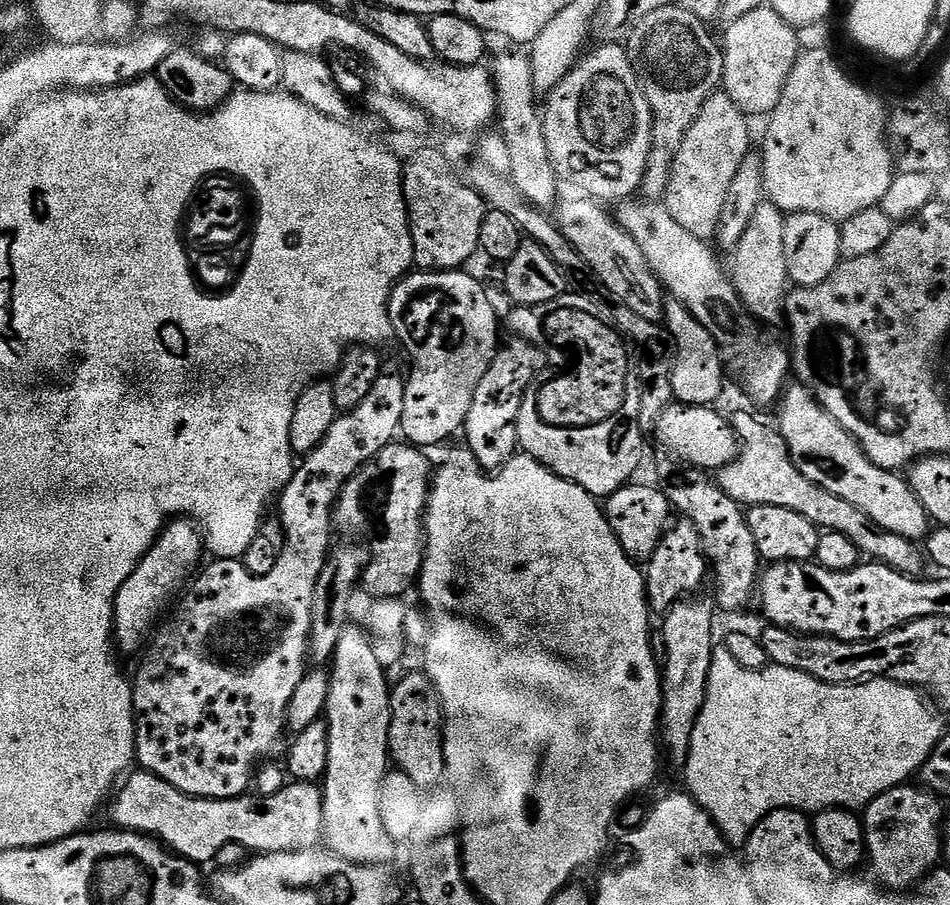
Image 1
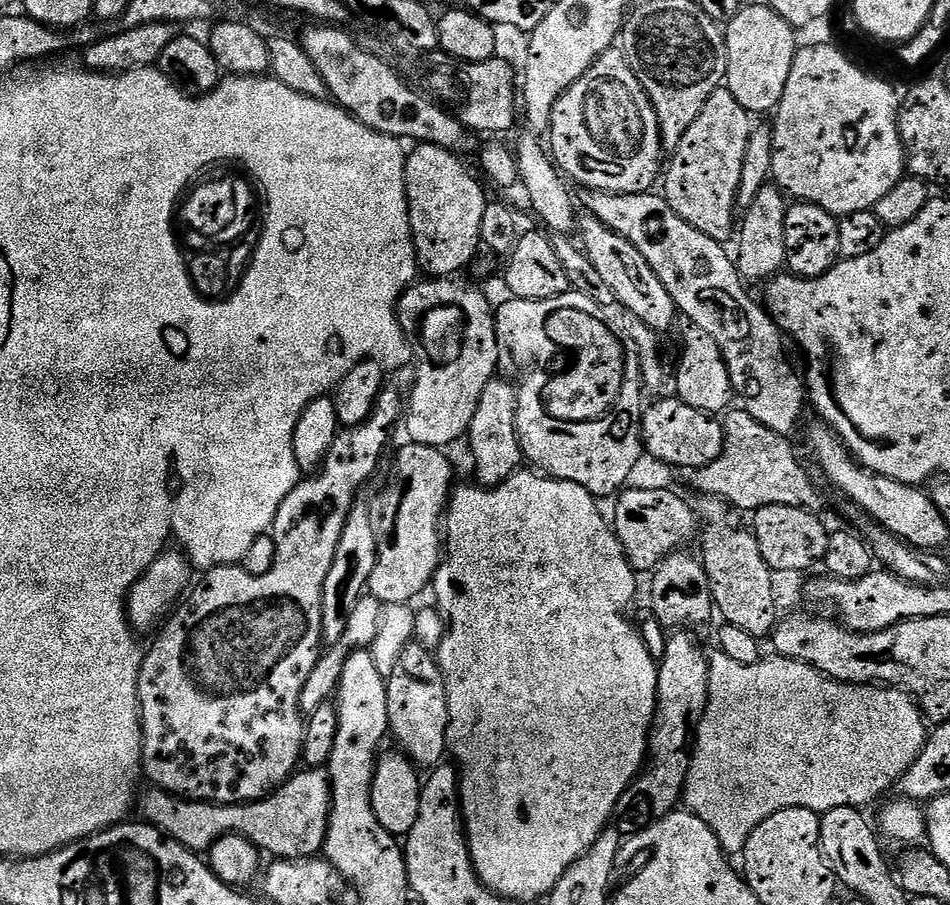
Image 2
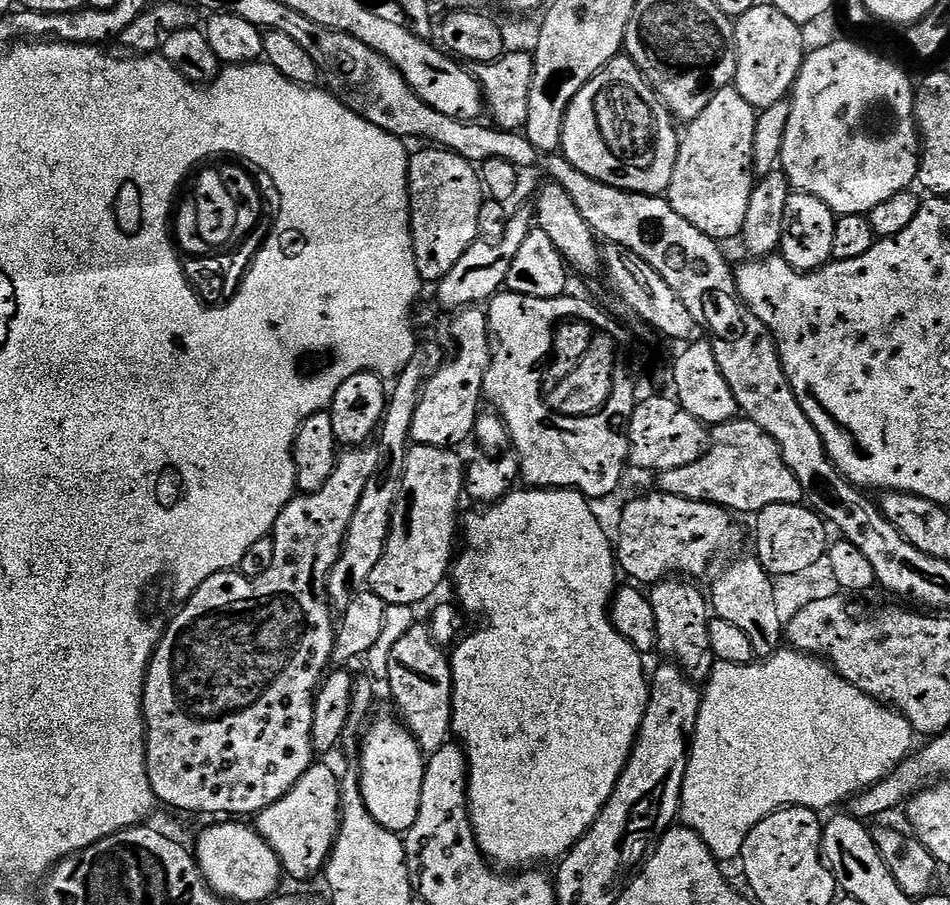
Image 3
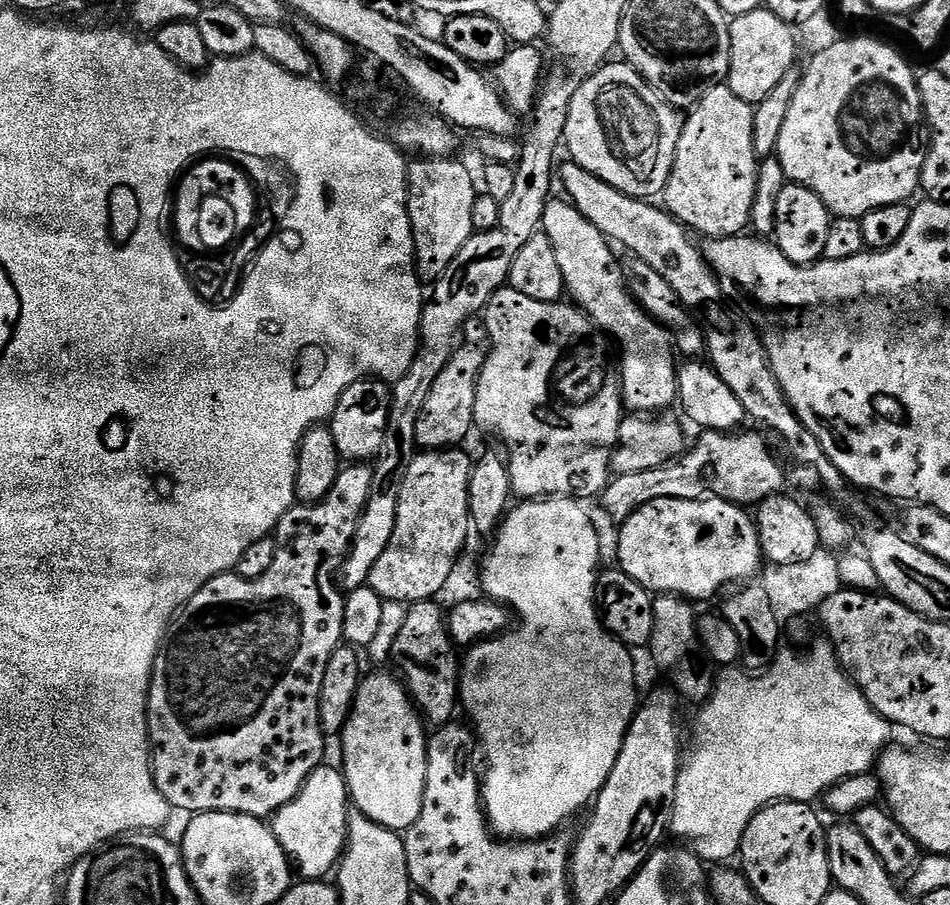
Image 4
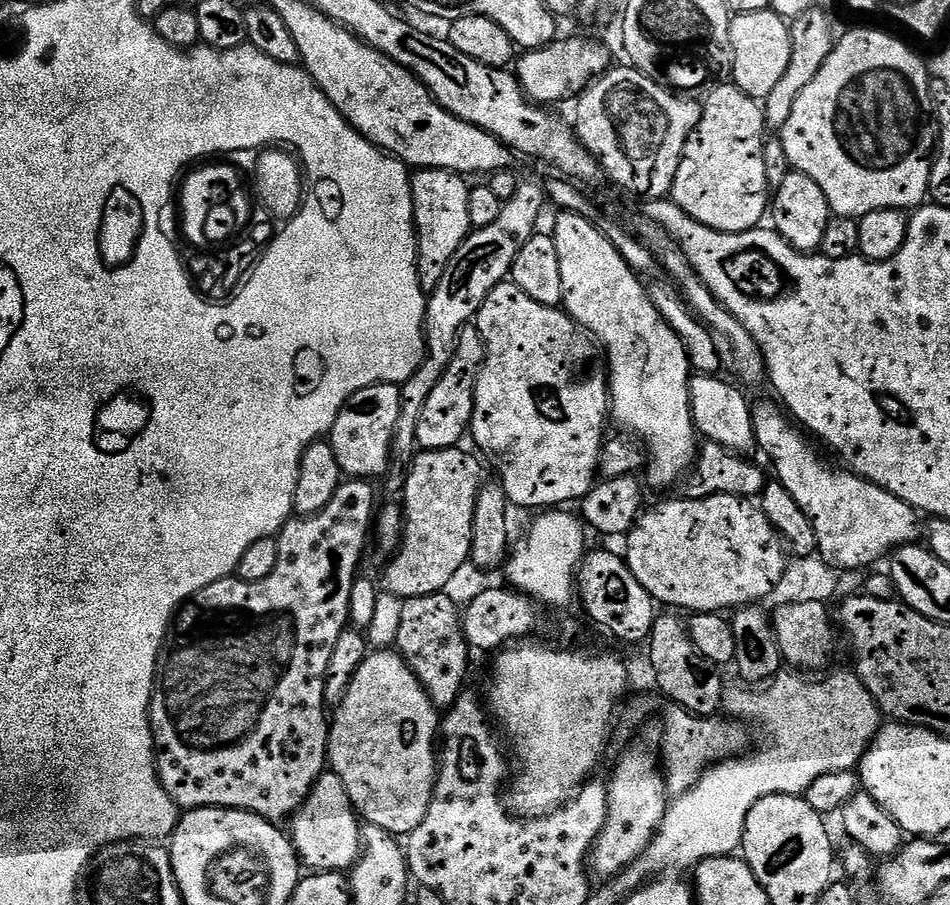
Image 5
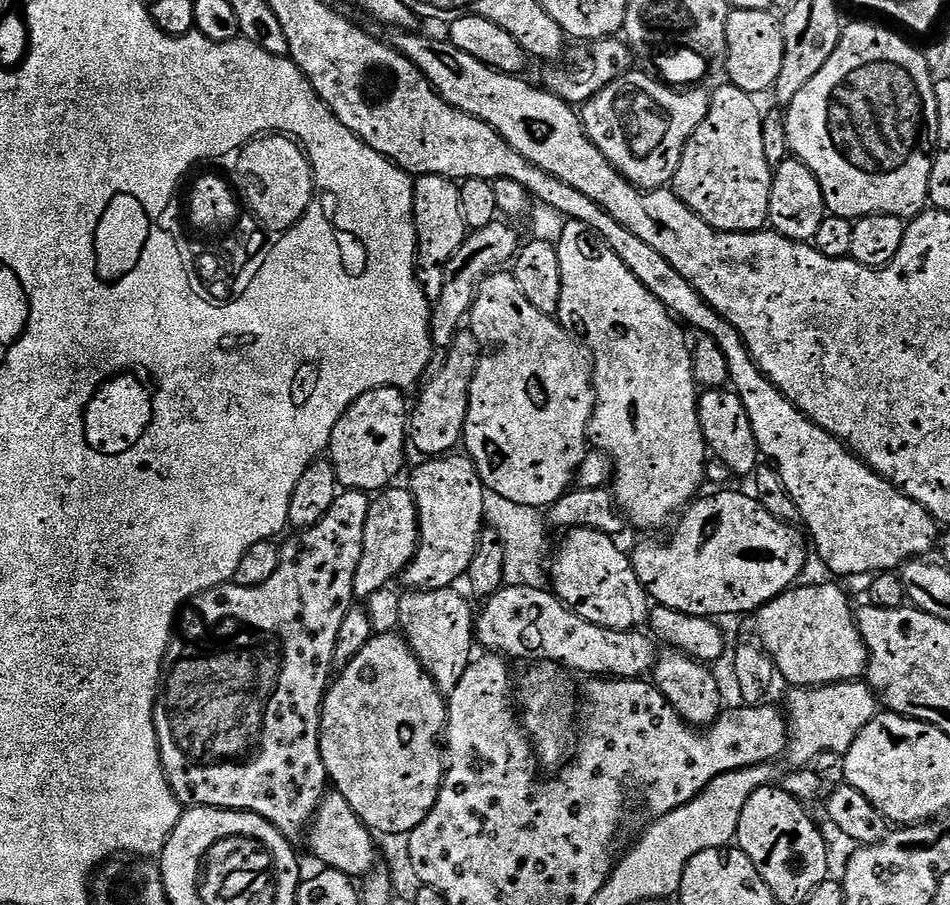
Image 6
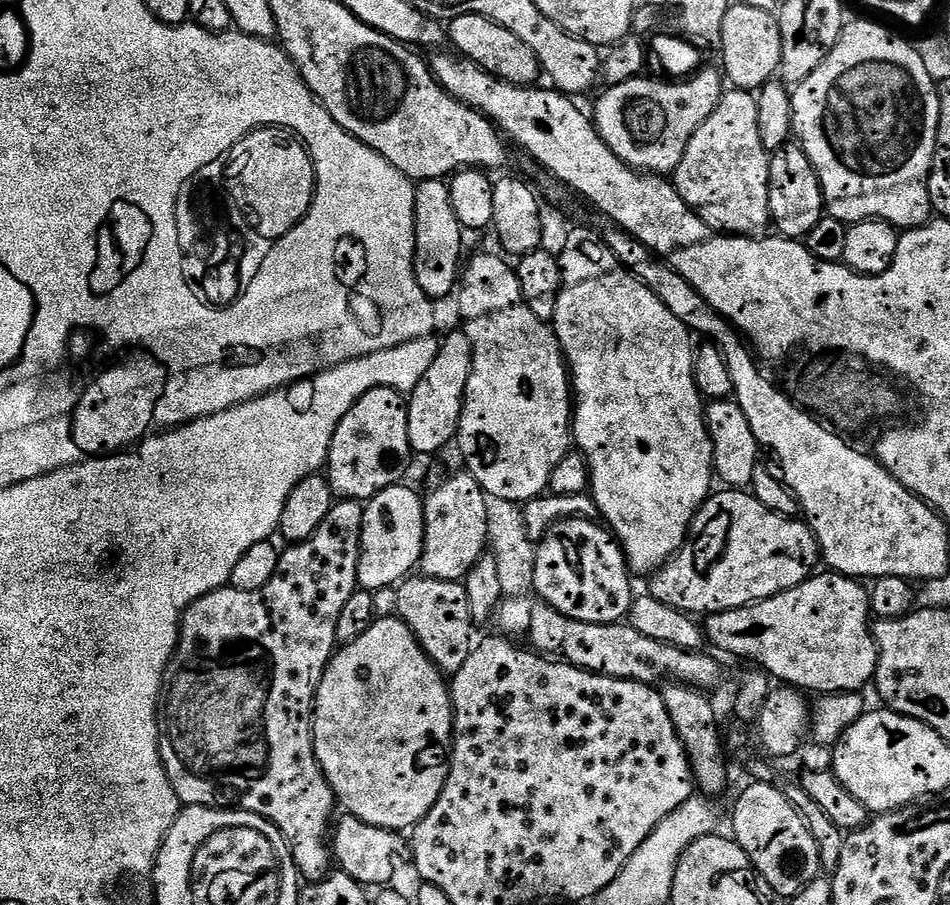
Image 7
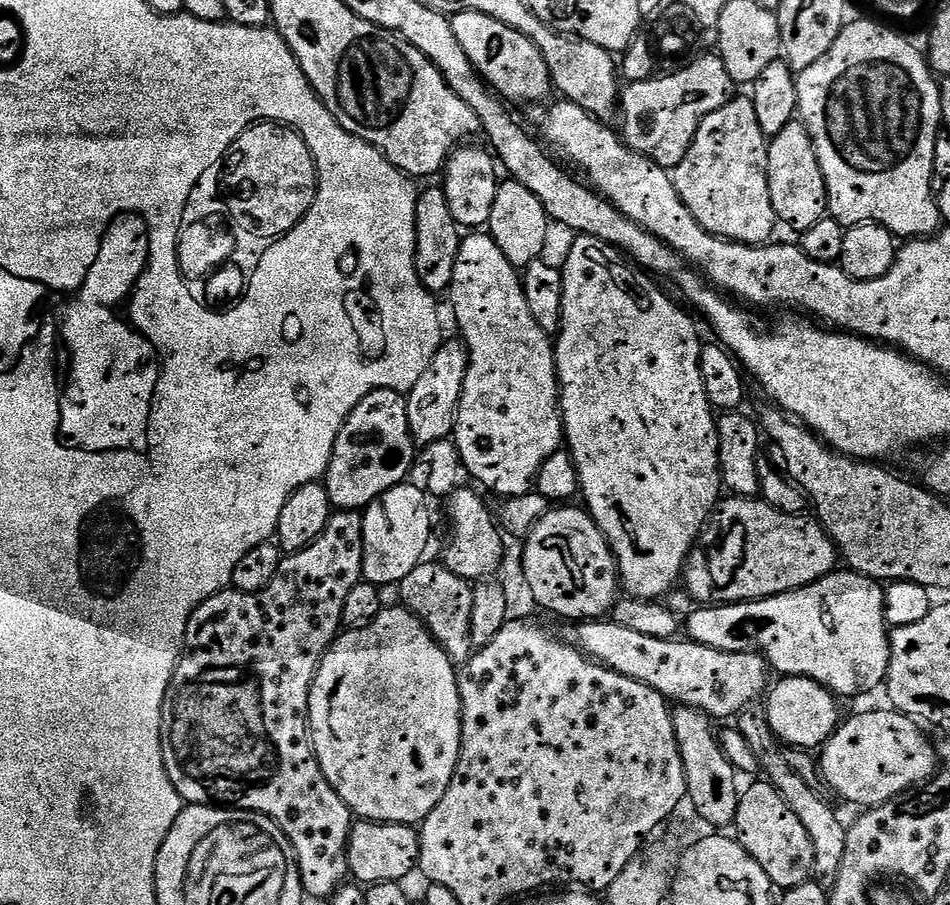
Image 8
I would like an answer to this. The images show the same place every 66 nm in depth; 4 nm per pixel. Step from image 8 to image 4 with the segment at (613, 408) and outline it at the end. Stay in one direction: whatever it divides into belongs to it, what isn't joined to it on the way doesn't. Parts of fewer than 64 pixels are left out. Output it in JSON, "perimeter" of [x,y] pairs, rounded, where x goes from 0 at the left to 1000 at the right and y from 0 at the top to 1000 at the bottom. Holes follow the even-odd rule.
{"perimeter":[[[581,219],[574,228],[571,256],[577,260],[579,267],[582,269],[583,282],[587,285],[597,326],[601,328],[606,339],[612,340],[627,357],[628,362],[639,368],[647,379],[648,376],[653,379],[653,385],[657,388],[657,399],[652,399],[651,406],[653,422],[657,425],[658,448],[669,457],[698,456],[714,442],[714,401],[712,402],[709,381],[697,359],[669,335],[669,329],[659,313],[658,297],[648,288],[648,283],[644,280],[645,271],[640,262],[629,254],[629,250],[622,248],[597,220],[588,220]]]}

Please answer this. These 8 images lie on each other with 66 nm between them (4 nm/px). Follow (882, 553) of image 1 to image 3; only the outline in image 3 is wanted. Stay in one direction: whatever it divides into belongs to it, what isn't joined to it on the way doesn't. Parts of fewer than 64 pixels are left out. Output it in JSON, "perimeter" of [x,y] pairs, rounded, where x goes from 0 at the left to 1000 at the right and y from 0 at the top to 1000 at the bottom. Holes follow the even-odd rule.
{"perimeter":[[[786,462],[753,470],[747,477],[746,493],[735,510],[696,522],[693,530],[694,543],[740,557],[754,557],[772,568],[795,568],[812,557],[841,557],[848,548],[832,515],[827,515],[819,488],[802,471]]]}

